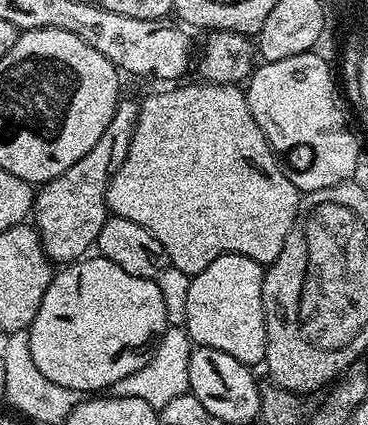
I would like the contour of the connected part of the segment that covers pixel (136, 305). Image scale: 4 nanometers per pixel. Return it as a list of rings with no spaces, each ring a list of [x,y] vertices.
[[[85,257],[61,266],[53,274],[46,297],[42,297],[42,305],[38,305],[38,313],[27,330],[30,357],[34,357],[38,373],[50,377],[50,381],[77,393],[100,393],[142,369],[167,327],[166,301],[162,301],[156,280],[130,277],[114,261]]]

